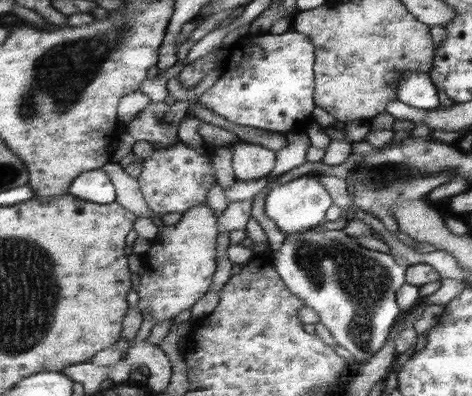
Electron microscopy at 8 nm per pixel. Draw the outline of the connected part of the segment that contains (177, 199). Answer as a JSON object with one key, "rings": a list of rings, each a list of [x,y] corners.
{"rings":[[[179,140],[172,148],[155,151],[153,155],[144,159],[140,180],[140,188],[153,213],[187,213],[191,208],[204,204],[209,192],[217,182],[214,165],[209,158],[204,158],[197,150],[185,146]]]}

